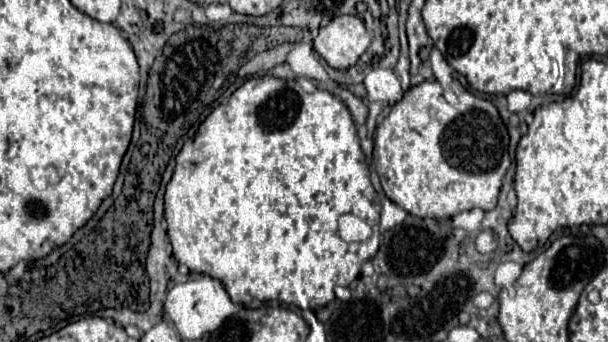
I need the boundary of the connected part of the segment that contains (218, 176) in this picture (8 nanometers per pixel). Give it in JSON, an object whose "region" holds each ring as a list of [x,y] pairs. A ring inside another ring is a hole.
{"region":[[[273,76],[247,80],[241,88],[237,88],[229,96],[225,104],[217,106],[205,118],[197,134],[189,138],[183,144],[181,152],[177,154],[177,166],[165,190],[165,220],[169,224],[167,234],[173,246],[173,256],[177,258],[179,264],[185,264],[191,272],[209,274],[217,278],[225,286],[235,304],[251,304],[255,298],[261,302],[281,300],[301,310],[315,310],[317,306],[325,306],[327,302],[335,300],[335,286],[349,286],[353,280],[357,280],[361,274],[361,264],[365,260],[371,260],[379,250],[379,212],[381,212],[381,202],[377,198],[375,188],[371,186],[367,160],[359,146],[359,136],[349,108],[337,96],[325,90],[305,92],[303,88],[299,88],[295,80],[279,80]],[[343,214],[355,214],[357,218],[365,220],[373,228],[373,236],[363,242],[343,242],[337,234],[337,220]]]}

